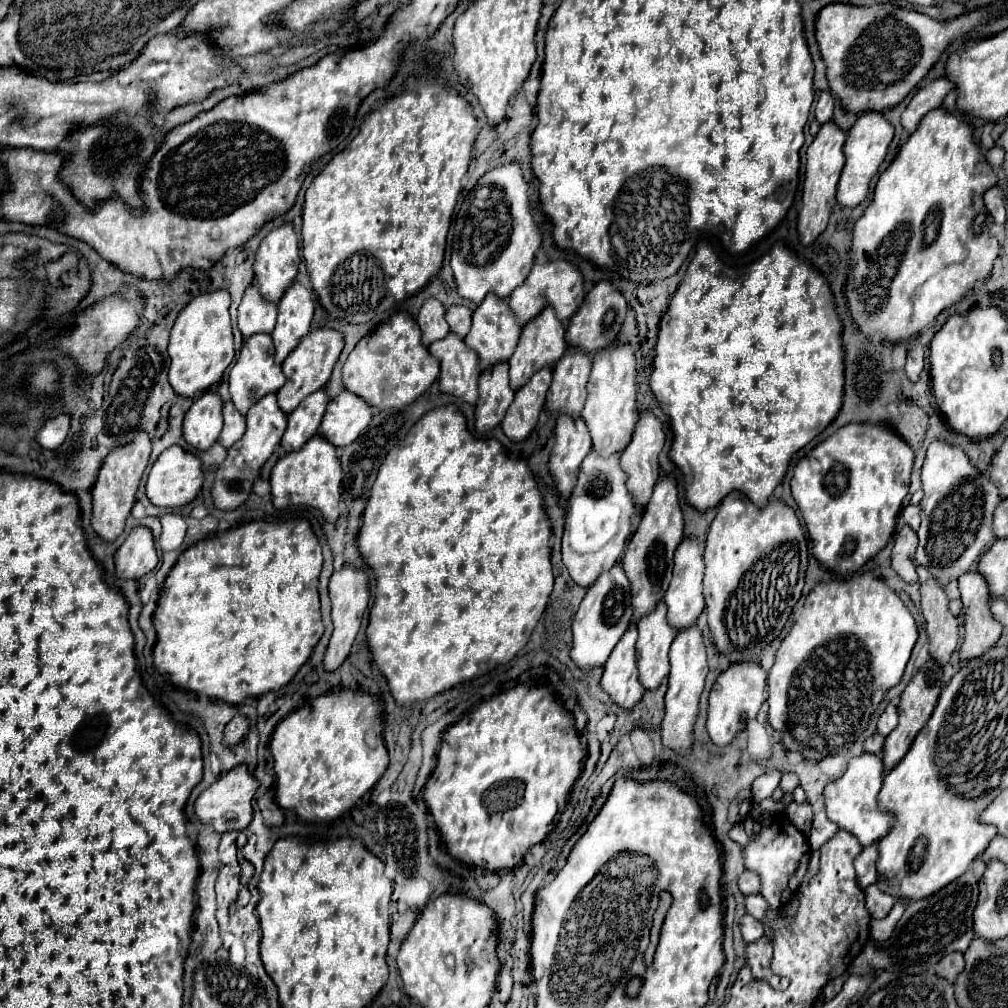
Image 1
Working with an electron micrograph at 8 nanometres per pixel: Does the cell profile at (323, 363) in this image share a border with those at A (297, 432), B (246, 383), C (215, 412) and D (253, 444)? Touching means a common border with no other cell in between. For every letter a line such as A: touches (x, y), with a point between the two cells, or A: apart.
A: touches (306, 397)
B: touches (284, 375)
C: apart
D: touches (279, 405)

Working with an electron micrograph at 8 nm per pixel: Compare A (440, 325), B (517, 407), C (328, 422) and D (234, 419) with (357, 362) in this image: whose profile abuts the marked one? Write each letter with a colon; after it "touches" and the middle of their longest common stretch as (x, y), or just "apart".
A: touches (421, 333)
B: apart
C: touches (361, 397)
D: apart

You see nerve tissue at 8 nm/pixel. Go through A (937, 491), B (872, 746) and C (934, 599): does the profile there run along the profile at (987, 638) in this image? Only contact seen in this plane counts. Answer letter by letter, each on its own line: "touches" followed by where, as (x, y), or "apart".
A: touches (966, 572)
B: apart
C: touches (961, 634)

